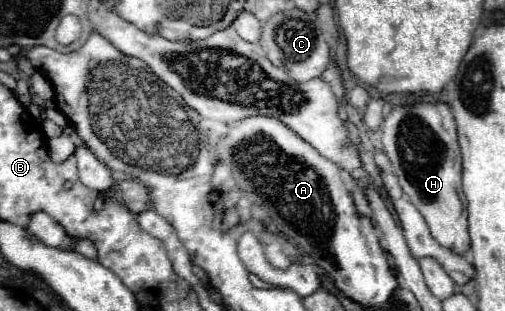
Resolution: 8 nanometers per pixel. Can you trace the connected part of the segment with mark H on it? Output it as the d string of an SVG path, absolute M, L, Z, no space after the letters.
M420 102L394 108L384 120L382 144L404 194L424 216L434 240L454 254L466 254L470 248L468 212L462 194L460 146L450 108L442 102Z

